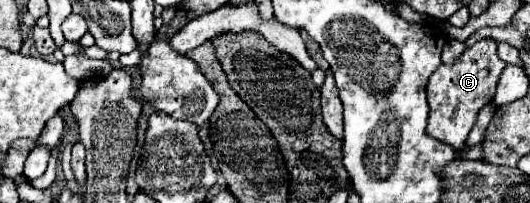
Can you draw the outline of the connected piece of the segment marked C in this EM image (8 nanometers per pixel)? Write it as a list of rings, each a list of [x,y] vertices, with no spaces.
[[[482,38],[474,46],[466,48],[454,66],[440,64],[440,68],[430,76],[426,88],[430,104],[428,134],[454,146],[456,150],[462,150],[466,144],[466,136],[474,126],[478,110],[492,102],[504,66],[506,64],[498,58],[498,42],[494,42],[492,38]]]

